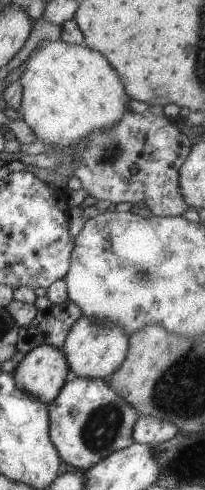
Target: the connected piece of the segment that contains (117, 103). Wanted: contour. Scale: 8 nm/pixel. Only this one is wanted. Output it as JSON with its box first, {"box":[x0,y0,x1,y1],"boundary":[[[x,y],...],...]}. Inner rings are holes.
{"box":[17,40,131,149],"boundary":[[[57,40],[53,42],[43,42],[42,47],[35,48],[35,50],[31,53],[32,54],[30,54],[26,59],[27,62],[25,62],[25,69],[23,70],[23,73],[17,80],[22,86],[19,113],[21,114],[23,122],[29,126],[38,141],[47,145],[59,146],[61,149],[67,148],[67,146],[75,148],[83,137],[86,137],[89,133],[97,133],[100,130],[110,129],[112,126],[117,124],[117,121],[126,111],[129,111],[129,106],[127,106],[127,104],[131,99],[125,94],[124,86],[119,78],[119,75],[115,72],[115,70],[113,70],[113,68],[111,68],[111,66],[109,66],[107,59],[102,54],[99,54],[99,52],[91,50],[85,46],[70,45],[61,40]]]}

